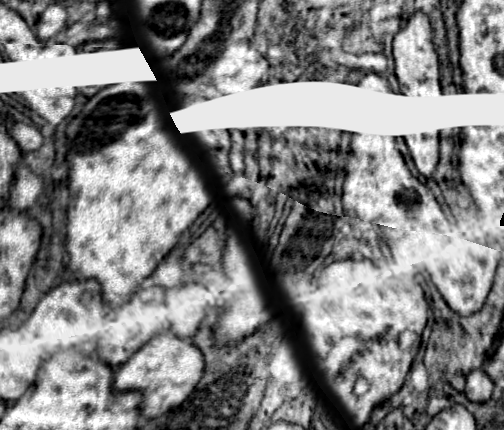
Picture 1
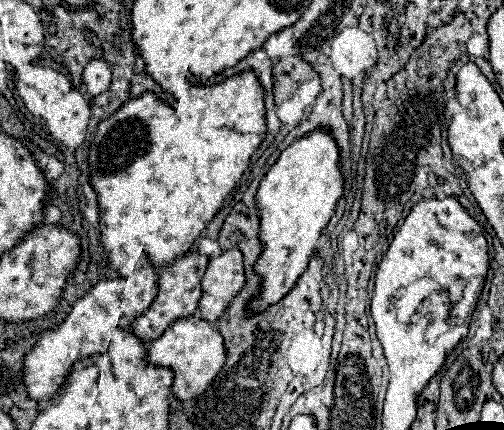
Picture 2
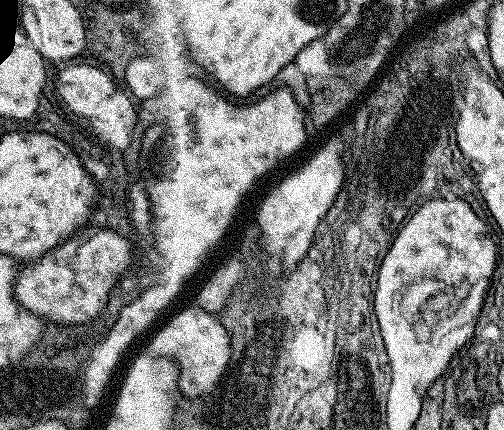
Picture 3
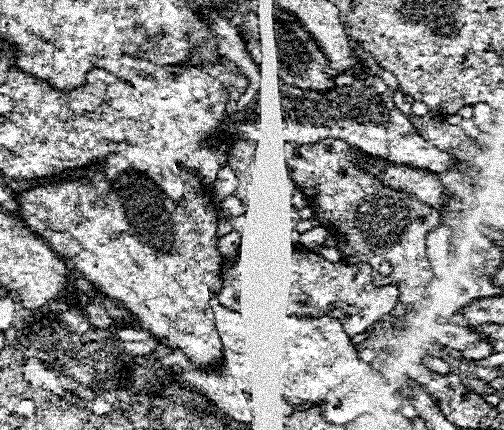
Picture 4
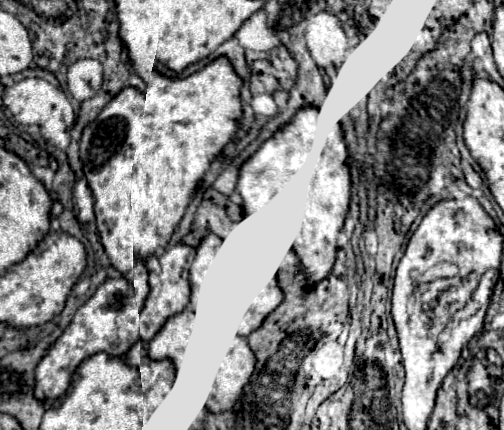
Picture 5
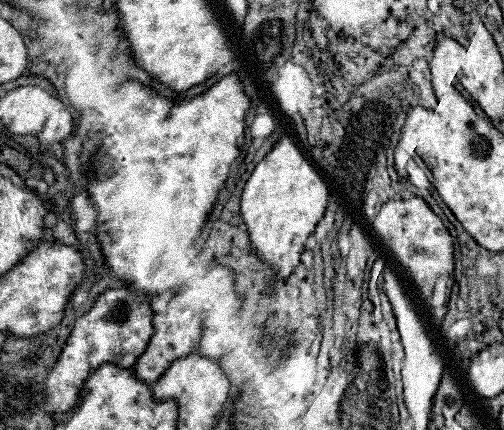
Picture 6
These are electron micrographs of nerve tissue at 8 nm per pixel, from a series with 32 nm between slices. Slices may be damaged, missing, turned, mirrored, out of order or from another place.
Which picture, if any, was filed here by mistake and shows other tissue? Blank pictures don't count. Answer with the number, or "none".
4

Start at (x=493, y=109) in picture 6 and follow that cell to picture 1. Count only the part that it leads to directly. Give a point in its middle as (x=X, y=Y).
(x=416, y=64)

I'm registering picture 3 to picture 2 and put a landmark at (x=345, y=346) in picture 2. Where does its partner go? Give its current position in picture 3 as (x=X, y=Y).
(x=348, y=341)

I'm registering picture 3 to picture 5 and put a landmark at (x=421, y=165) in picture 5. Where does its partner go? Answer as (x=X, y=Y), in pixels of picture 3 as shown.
(x=414, y=164)

